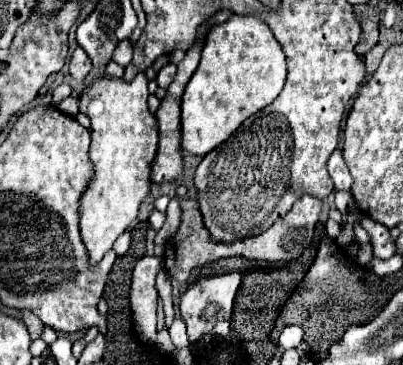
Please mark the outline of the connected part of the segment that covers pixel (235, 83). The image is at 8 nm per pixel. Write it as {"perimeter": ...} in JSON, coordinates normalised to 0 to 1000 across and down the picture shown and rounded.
{"perimeter":[[[576,44],[511,99],[496,181],[452,263],[452,416],[511,427],[561,389],[591,345],[695,258],[710,219],[710,159],[660,60],[630,44]]]}

